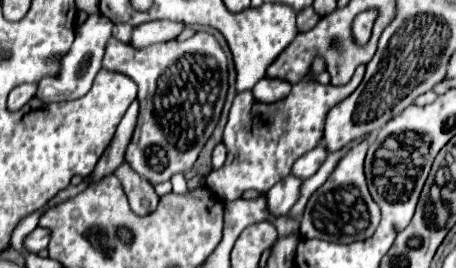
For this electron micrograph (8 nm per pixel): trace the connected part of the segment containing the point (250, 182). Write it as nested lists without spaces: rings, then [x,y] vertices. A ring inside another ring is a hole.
[[[358,66],[352,80],[346,86],[320,86],[310,82],[310,74],[292,86],[292,92],[274,104],[258,102],[252,92],[240,92],[234,98],[234,104],[230,108],[228,124],[224,128],[224,144],[228,150],[228,158],[222,168],[212,170],[206,176],[206,186],[224,202],[232,202],[242,196],[244,190],[256,188],[258,192],[268,192],[276,182],[280,182],[284,176],[290,174],[292,164],[306,154],[310,148],[316,148],[324,134],[324,120],[326,114],[342,102],[346,96],[350,96],[356,86],[364,78],[364,66]],[[246,122],[254,122],[258,126],[244,126]],[[268,122],[268,130],[260,124]]]

